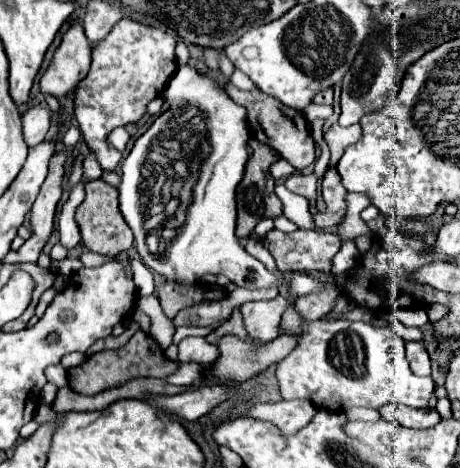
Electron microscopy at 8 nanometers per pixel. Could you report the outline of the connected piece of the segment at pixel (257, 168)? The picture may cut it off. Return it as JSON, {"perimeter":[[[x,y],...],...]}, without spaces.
{"perimeter":[[[256,138],[248,140],[248,146],[252,148],[252,154],[246,162],[246,174],[240,180],[240,186],[236,188],[236,206],[238,206],[238,224],[236,224],[236,236],[238,238],[246,238],[250,236],[250,232],[254,230],[254,226],[264,218],[264,216],[280,216],[282,214],[282,202],[278,200],[278,196],[274,194],[274,178],[270,174],[270,166],[278,160],[274,150],[268,148],[268,144],[262,144]]]}

